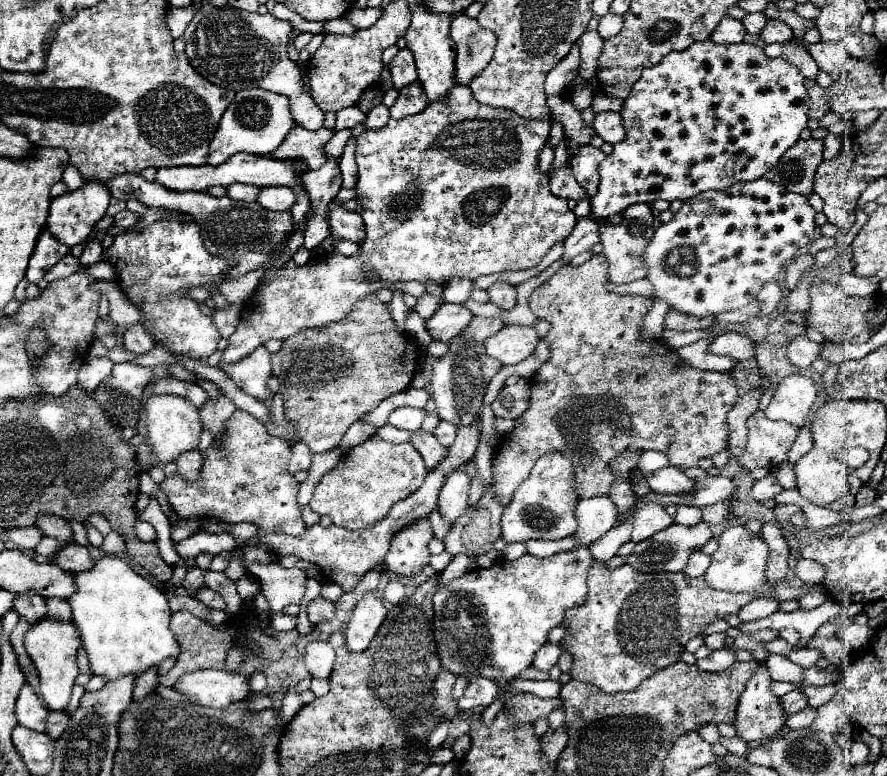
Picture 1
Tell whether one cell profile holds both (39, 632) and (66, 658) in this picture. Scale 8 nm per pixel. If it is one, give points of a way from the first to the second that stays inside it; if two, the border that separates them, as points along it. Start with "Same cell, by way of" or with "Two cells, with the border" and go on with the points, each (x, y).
Same cell, by way of (57, 643)

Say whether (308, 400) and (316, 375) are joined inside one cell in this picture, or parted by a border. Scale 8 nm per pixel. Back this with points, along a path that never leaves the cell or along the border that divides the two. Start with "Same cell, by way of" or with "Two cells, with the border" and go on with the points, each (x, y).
Same cell, by way of (317, 403)

